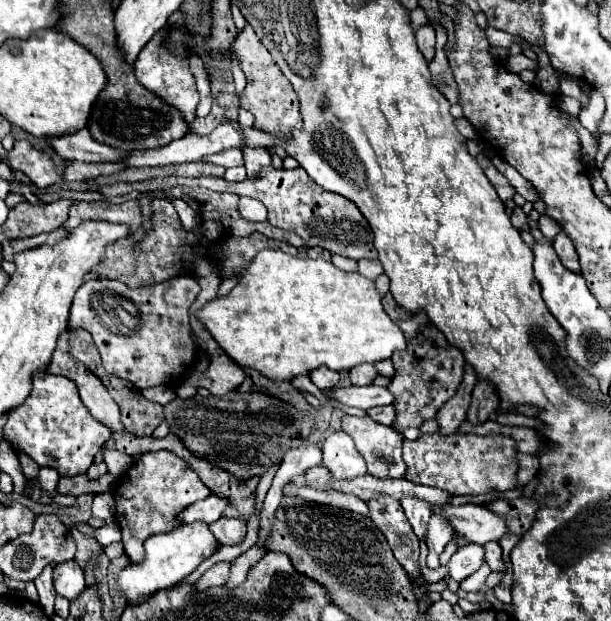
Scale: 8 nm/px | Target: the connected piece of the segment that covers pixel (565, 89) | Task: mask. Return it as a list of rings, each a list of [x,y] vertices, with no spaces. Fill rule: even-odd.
[[[568,77],[560,79],[560,93],[564,96],[574,97],[580,101],[582,107],[588,107],[588,95],[580,89],[576,81],[568,81]]]

